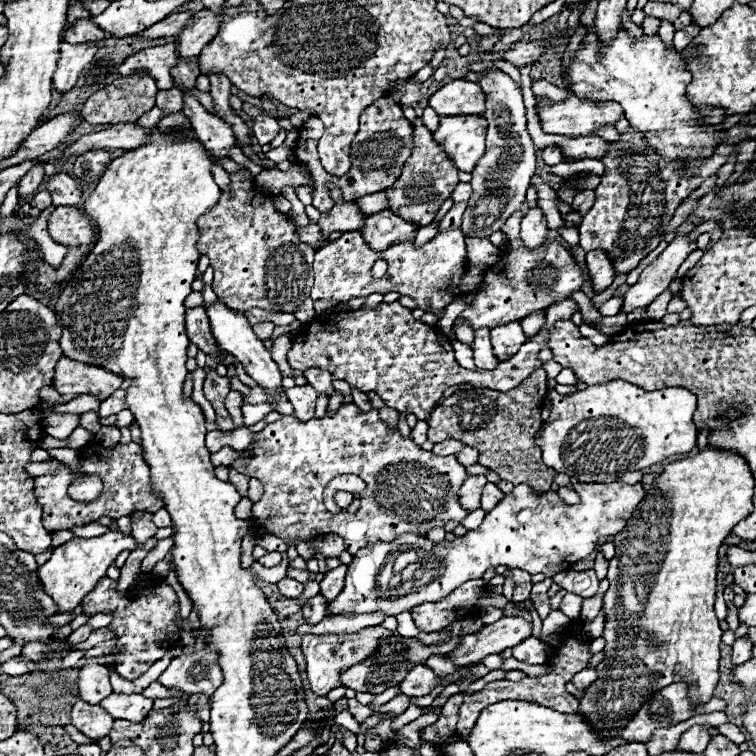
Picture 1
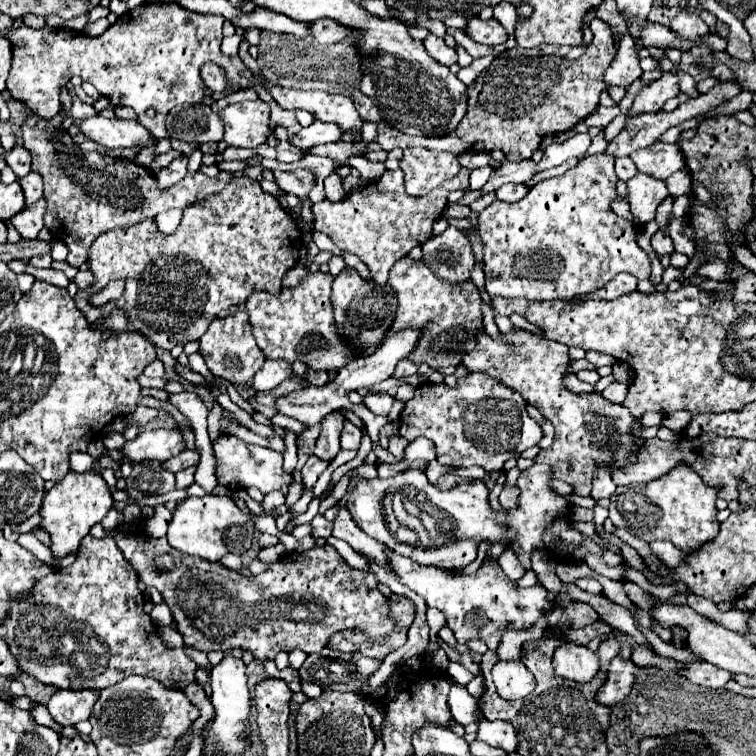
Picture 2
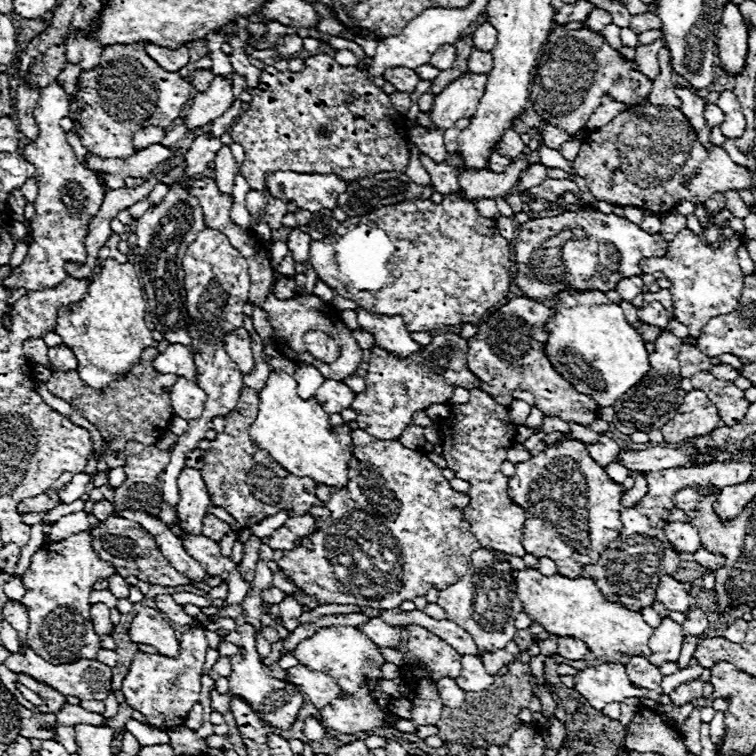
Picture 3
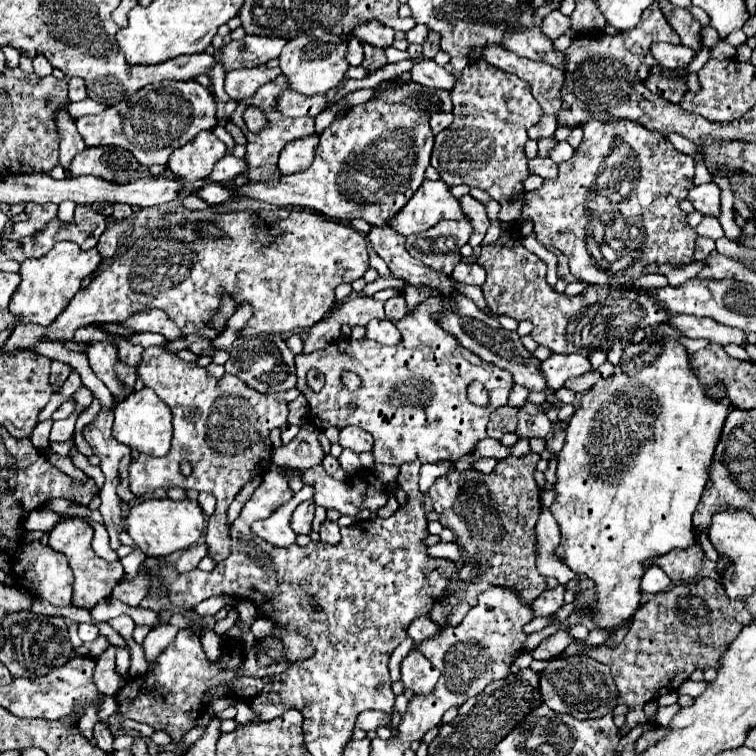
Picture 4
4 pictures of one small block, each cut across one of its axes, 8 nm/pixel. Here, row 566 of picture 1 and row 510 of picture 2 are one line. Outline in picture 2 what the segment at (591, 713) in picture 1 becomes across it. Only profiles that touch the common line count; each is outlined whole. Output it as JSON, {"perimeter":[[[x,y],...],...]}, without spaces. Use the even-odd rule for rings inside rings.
{"perimeter":[[[680,464],[680,468],[672,468],[672,472],[648,484],[618,486],[610,496],[608,510],[614,526],[626,528],[646,542],[668,540],[682,552],[694,552],[712,540],[720,528],[716,520],[716,488],[706,486],[688,464]]]}

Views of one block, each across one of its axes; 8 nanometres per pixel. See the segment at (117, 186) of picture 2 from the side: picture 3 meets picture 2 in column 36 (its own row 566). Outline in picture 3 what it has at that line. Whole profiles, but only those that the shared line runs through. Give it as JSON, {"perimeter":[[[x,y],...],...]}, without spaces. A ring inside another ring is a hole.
{"perimeter":[[[110,516],[106,522],[100,522],[90,532],[92,532],[92,544],[98,552],[98,556],[102,560],[116,564],[120,576],[124,576],[124,578],[136,576],[136,578],[140,578],[148,584],[158,584],[158,586],[194,586],[194,588],[204,590],[204,592],[208,592],[210,588],[220,584],[220,576],[210,576],[210,580],[206,580],[206,582],[194,582],[192,578],[174,570],[172,564],[160,552],[154,536],[148,534],[140,524],[136,524],[132,520],[126,520],[126,518],[120,518],[120,516]]]}

